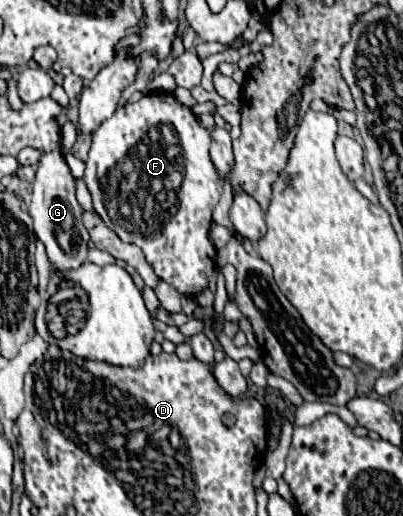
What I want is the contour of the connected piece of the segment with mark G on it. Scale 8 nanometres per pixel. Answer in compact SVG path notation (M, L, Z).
M58 151L44 153L36 169L30 215L34 219L36 237L44 243L50 267L54 271L78 269L86 261L90 235L86 233L86 227L82 225L82 213L84 209L76 201L76 185L74 185L74 179L70 175L66 161L62 159Z

